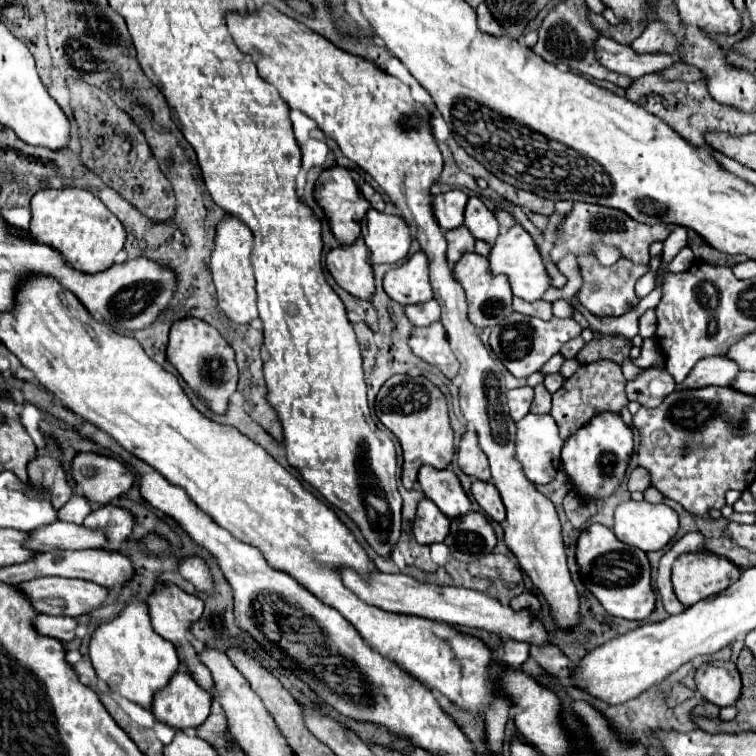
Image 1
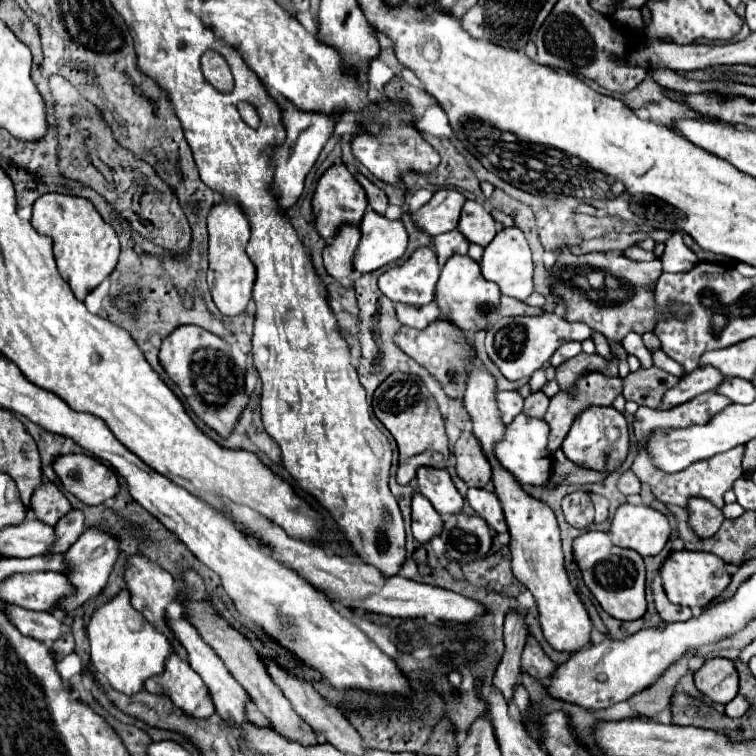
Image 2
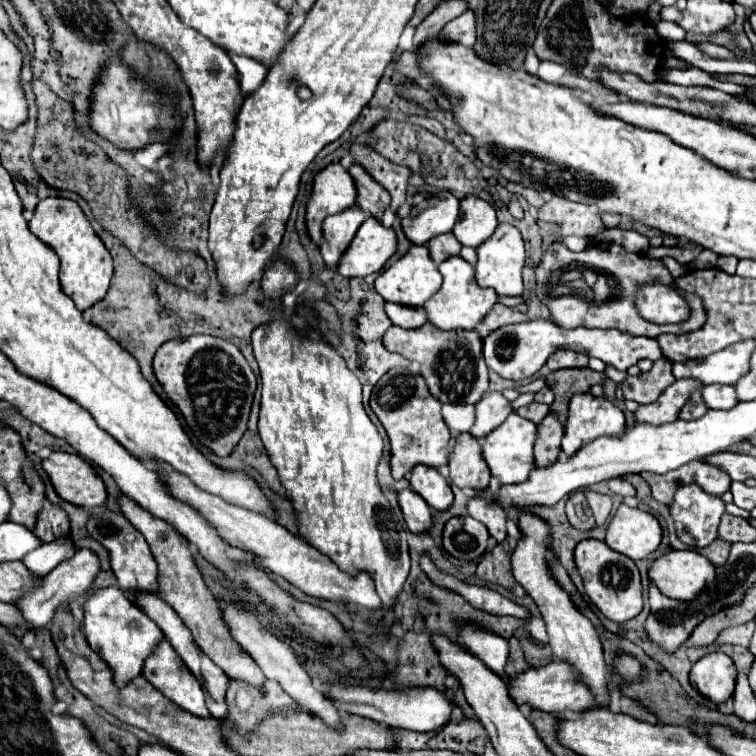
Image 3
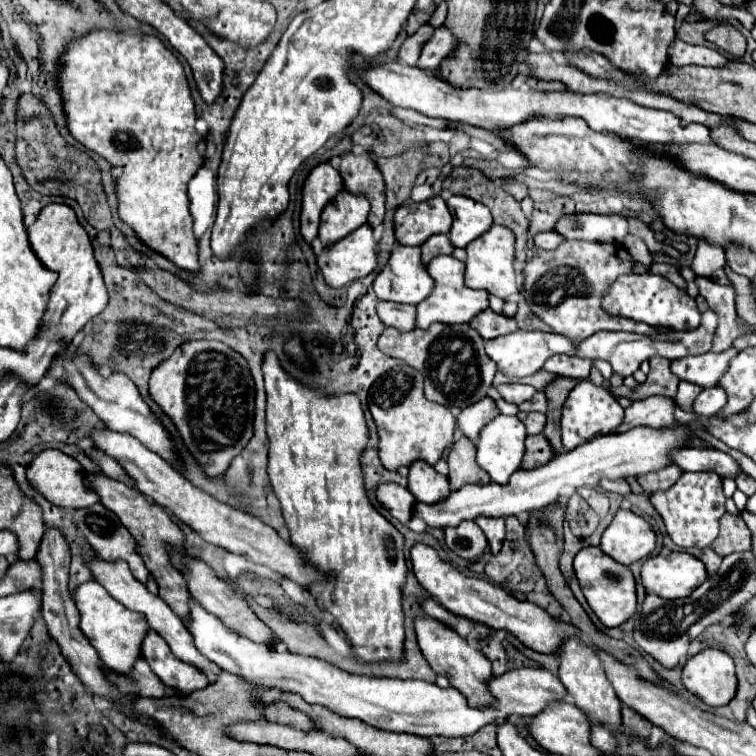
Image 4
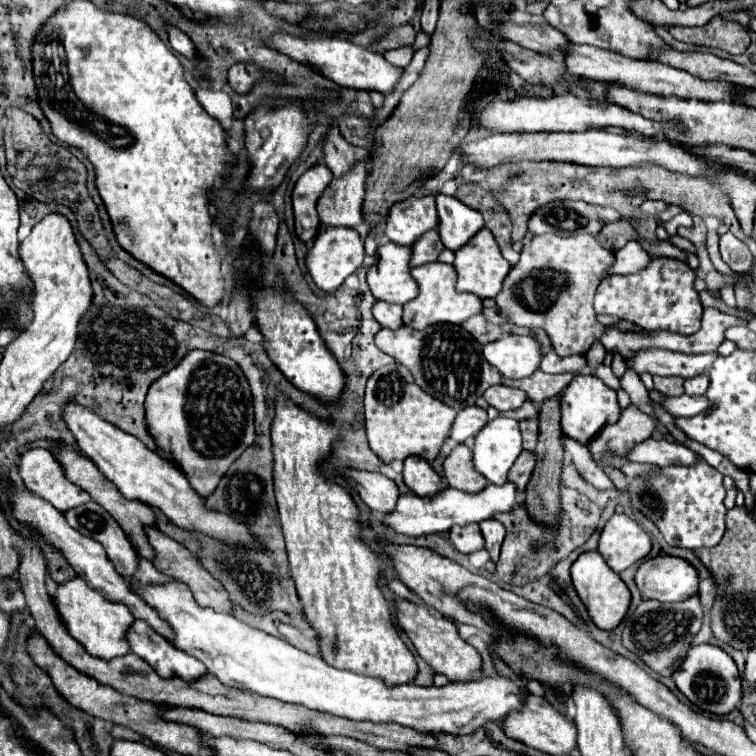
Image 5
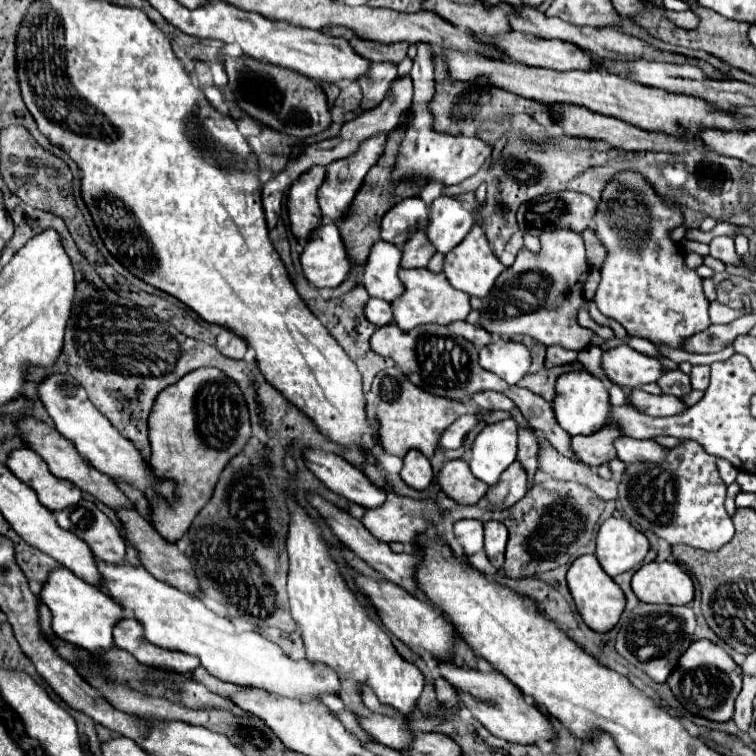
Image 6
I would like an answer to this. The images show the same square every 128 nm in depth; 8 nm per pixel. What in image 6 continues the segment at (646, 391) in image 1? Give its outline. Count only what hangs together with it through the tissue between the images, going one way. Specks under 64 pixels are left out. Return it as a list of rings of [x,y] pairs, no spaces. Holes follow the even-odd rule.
[[[588,346],[578,354],[578,362],[584,366],[584,370],[588,370],[590,374],[598,376],[598,378],[606,378],[604,370],[602,370],[602,350],[598,346]],[[670,370],[670,372],[666,372],[666,374],[658,380],[658,386],[662,388],[664,394],[672,394],[672,396],[678,396],[678,398],[686,396],[688,392],[692,392],[692,388],[690,388],[690,378],[688,378],[684,372],[680,372],[680,370]]]

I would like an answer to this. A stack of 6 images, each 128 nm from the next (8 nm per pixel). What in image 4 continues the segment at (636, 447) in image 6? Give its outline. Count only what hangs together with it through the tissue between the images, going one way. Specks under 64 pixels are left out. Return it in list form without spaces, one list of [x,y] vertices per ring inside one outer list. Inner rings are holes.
[[[684,448],[684,452],[676,452],[676,464],[684,472],[716,472],[722,478],[736,478],[742,468],[740,464],[726,452],[710,450],[710,448]]]

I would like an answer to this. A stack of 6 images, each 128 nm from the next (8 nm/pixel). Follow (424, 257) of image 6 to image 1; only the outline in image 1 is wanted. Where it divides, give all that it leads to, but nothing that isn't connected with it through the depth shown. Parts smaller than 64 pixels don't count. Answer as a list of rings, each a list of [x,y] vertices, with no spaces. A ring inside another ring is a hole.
[[[466,226],[448,230],[446,240],[448,240],[448,260],[450,262],[458,262],[464,252],[472,252],[474,242],[476,242],[476,238],[470,234],[470,230]]]

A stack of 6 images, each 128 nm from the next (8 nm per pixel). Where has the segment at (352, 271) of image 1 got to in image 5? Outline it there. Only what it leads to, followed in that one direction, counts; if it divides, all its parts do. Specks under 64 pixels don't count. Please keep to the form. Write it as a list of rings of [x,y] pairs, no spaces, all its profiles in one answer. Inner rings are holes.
[[[364,164],[352,168],[348,176],[340,180],[332,180],[332,184],[324,190],[318,200],[318,216],[322,226],[346,226],[356,228],[364,222],[362,202],[364,202],[364,186],[366,186],[366,170]]]

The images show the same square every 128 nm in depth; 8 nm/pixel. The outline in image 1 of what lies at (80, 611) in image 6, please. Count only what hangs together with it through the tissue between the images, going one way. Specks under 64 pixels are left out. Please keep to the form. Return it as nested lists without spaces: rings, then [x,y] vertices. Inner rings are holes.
[[[140,600],[128,602],[128,606],[118,618],[100,624],[94,630],[90,640],[90,660],[98,678],[104,680],[112,692],[146,710],[152,708],[154,694],[168,686],[170,678],[178,672],[180,666],[174,644],[154,632],[148,606]]]

